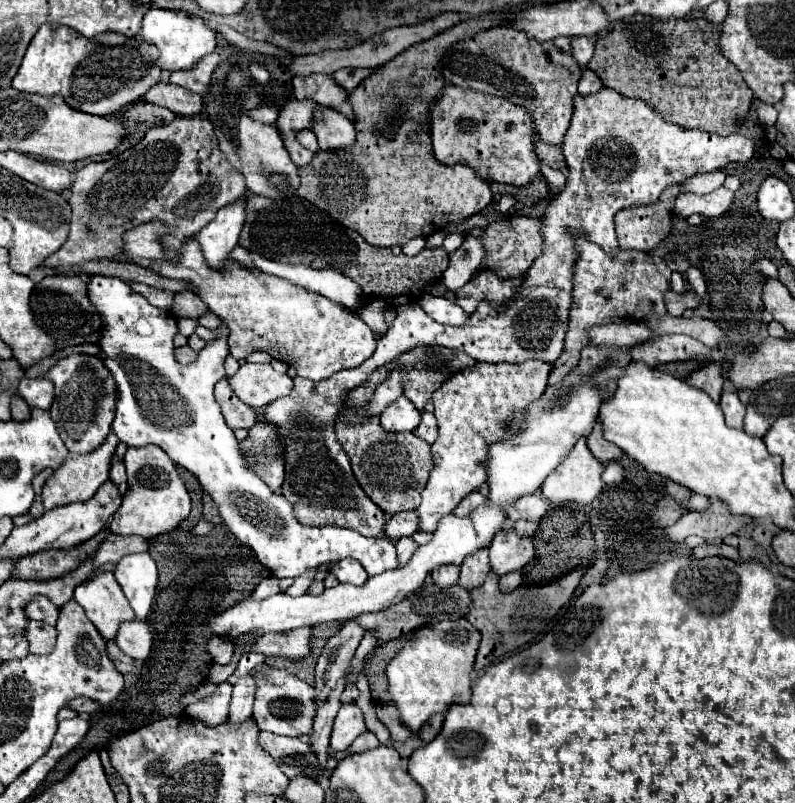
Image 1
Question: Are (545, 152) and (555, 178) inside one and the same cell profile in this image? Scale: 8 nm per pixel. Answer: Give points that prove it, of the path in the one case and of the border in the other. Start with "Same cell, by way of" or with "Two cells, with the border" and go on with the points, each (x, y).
Two cells, with the border (539, 160), (544, 161), (544, 163), (548, 164), (550, 167), (556, 170), (564, 171)

